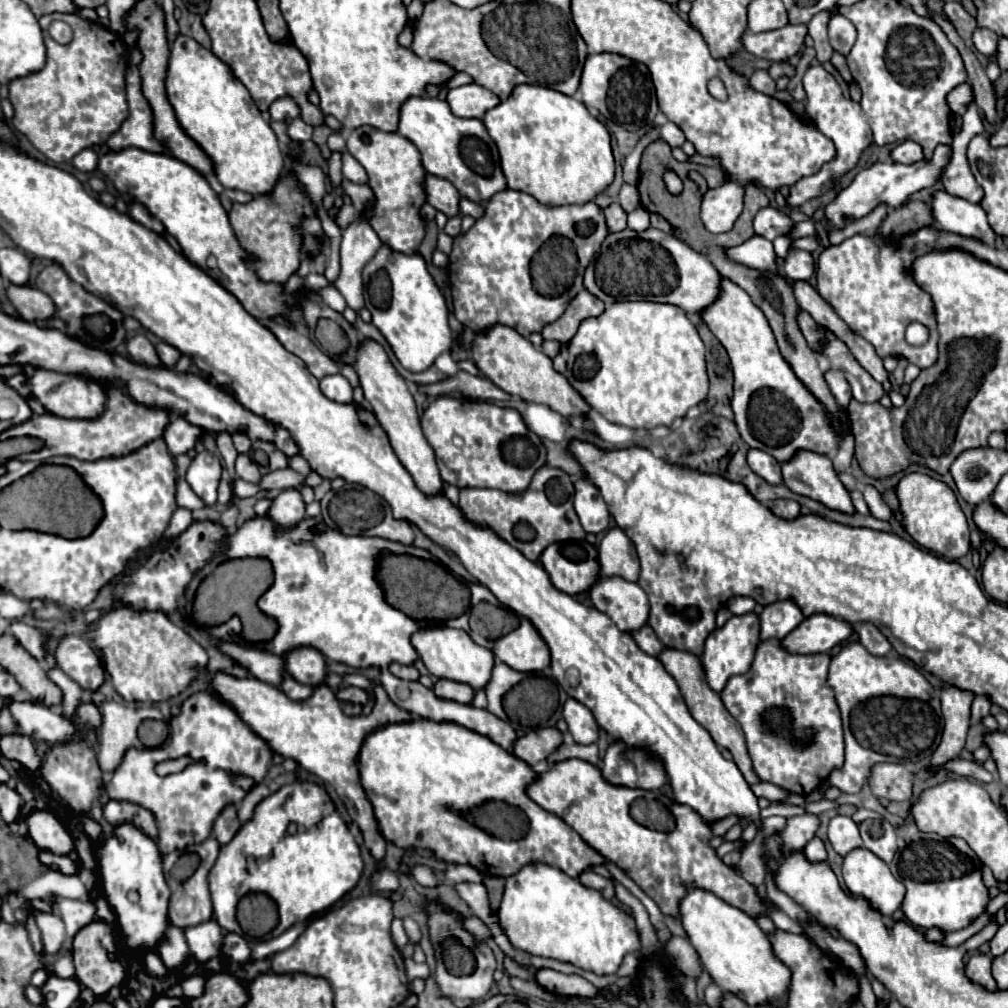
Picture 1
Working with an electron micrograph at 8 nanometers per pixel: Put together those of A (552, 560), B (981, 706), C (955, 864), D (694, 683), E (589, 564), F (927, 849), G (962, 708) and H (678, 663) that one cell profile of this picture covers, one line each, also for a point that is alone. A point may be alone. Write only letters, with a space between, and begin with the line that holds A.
A E
B
C F
D H
G

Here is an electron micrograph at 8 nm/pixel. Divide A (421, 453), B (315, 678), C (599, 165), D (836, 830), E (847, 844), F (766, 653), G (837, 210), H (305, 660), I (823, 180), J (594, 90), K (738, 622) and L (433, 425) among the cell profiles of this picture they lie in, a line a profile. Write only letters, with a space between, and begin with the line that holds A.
A
B H
C
D E
F
G
I
J
K
L

